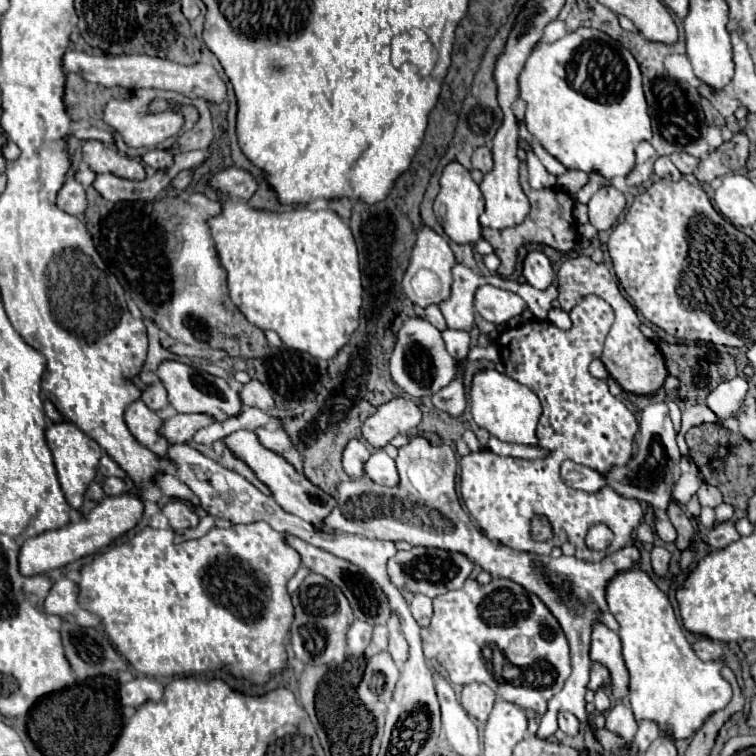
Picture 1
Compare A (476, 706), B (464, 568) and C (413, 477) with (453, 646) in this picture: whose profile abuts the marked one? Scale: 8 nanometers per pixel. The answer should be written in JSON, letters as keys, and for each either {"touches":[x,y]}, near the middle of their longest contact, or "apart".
{"A":{"touches":[488,686]},"B":{"touches":[453,589]},"C":{"touches":[559,625]}}

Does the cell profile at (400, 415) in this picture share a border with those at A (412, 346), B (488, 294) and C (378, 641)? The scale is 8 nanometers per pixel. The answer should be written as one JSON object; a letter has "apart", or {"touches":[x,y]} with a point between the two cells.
{"A":{"touches":[408,396]},"B":"apart","C":"apart"}

